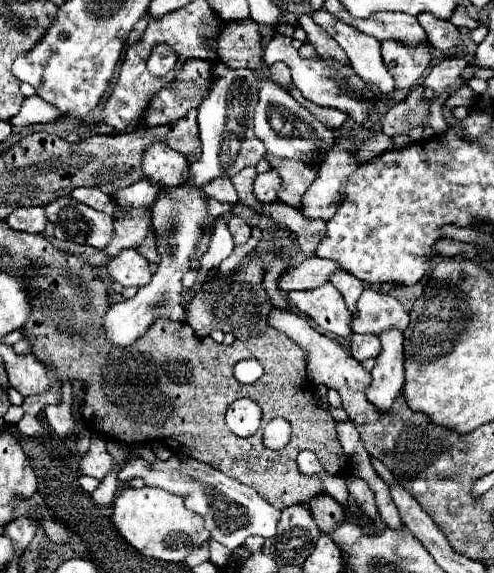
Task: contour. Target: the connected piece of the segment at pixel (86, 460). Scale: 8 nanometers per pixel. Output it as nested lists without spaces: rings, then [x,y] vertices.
[[[93,435],[91,449],[79,463],[81,463],[81,473],[95,479],[103,479],[111,469],[117,467],[117,461],[107,453],[105,439],[101,435]]]

